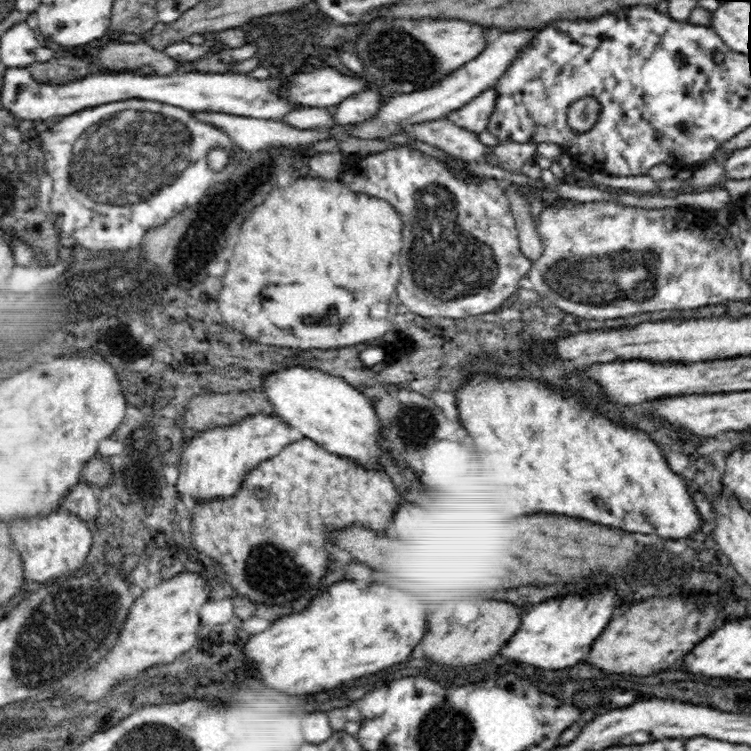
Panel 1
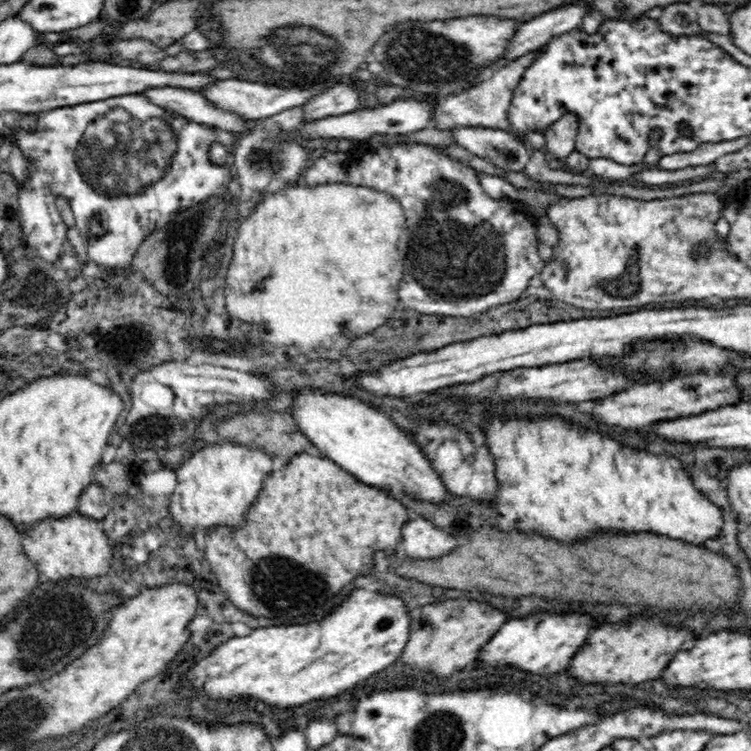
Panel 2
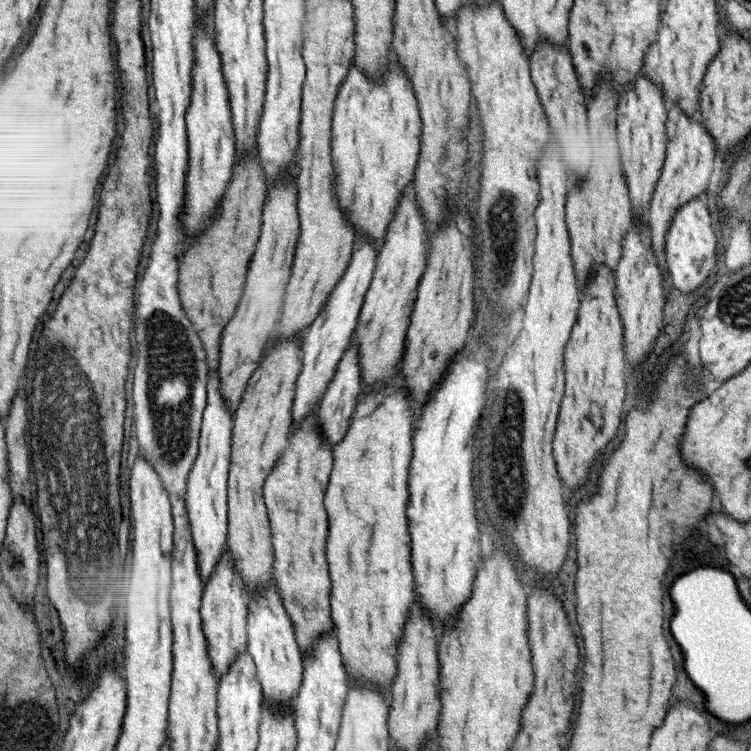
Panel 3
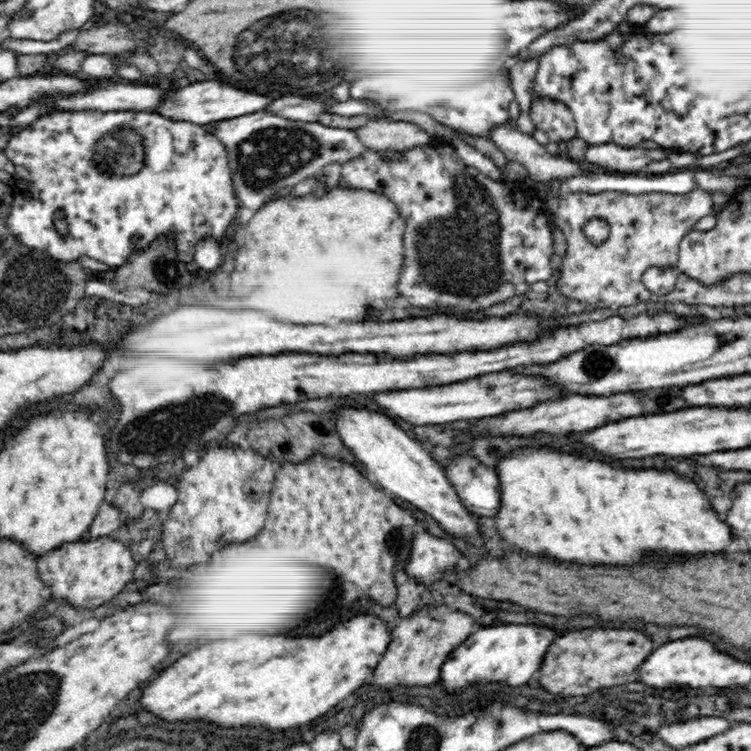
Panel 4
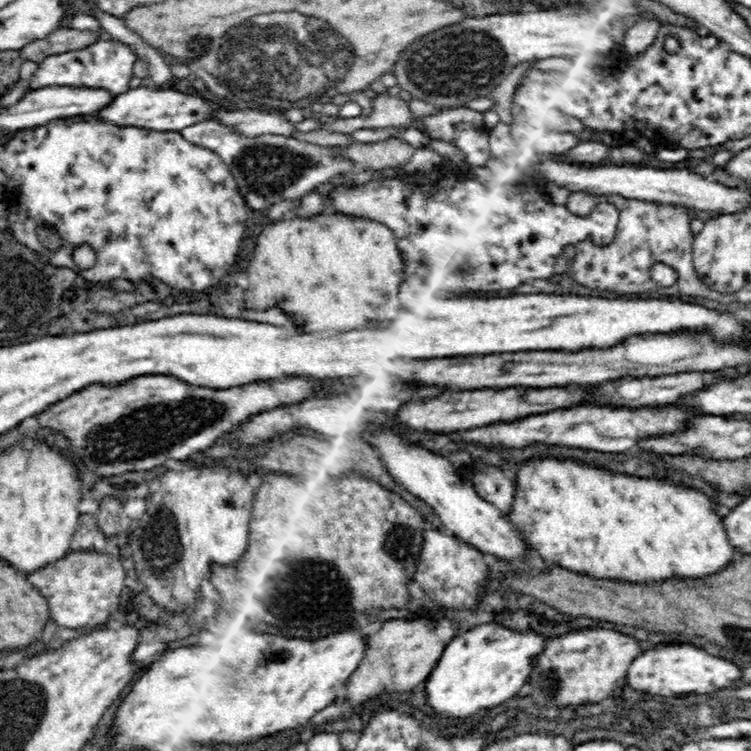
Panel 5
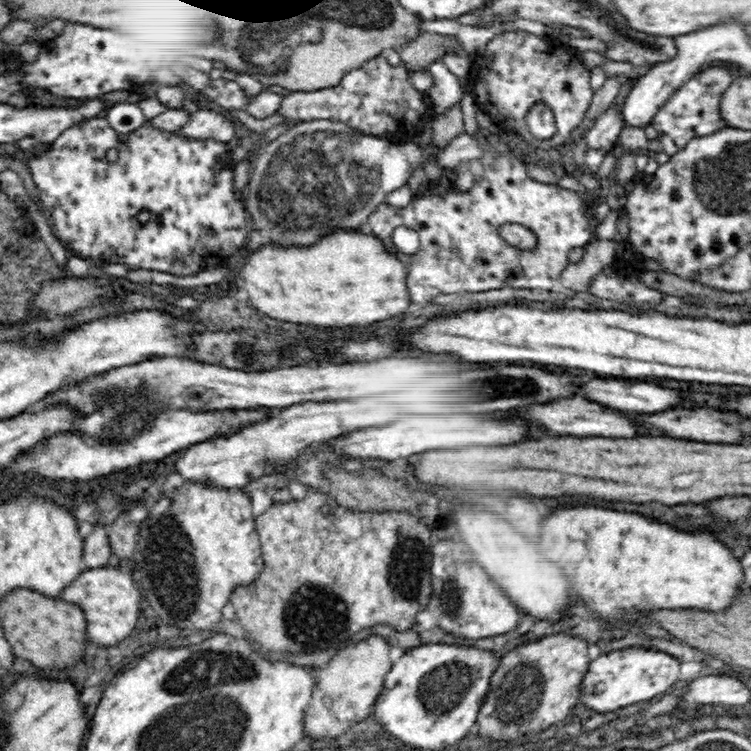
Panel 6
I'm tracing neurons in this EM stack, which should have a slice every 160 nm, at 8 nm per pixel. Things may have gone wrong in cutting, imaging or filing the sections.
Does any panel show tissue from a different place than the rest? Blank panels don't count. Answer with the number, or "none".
3

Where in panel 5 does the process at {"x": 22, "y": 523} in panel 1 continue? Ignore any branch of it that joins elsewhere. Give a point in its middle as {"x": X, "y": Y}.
{"x": 83, "y": 588}

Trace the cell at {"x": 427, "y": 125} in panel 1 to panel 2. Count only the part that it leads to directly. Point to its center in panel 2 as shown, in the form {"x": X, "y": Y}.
{"x": 498, "y": 147}

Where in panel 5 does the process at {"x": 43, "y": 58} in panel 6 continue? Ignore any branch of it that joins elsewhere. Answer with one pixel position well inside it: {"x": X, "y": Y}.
{"x": 108, "y": 64}

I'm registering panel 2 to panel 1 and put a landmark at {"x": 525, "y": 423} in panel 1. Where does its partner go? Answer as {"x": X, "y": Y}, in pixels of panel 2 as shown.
{"x": 530, "y": 421}

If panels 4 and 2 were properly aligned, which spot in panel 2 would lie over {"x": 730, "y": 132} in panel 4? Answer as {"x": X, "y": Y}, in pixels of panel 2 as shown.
{"x": 727, "y": 137}

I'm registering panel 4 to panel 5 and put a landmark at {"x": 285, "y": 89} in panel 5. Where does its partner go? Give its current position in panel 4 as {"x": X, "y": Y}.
{"x": 294, "y": 80}

